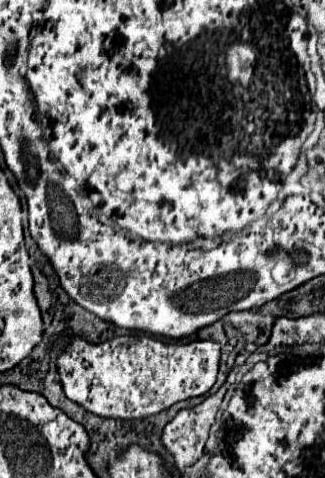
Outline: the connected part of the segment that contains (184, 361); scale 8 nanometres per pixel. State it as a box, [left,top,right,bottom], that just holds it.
[58,333,220,419]

